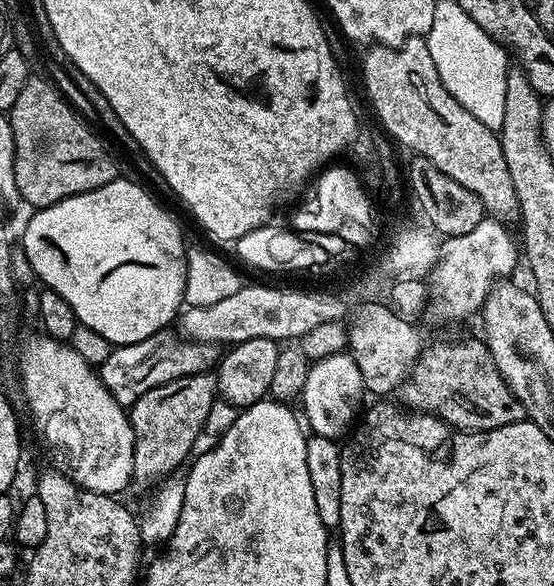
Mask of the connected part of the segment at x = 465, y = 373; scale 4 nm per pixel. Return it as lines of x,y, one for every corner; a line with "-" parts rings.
478,339
426,347
403,381
400,394
408,409
442,418
454,430
490,430
526,421
523,404
505,383
484,341

